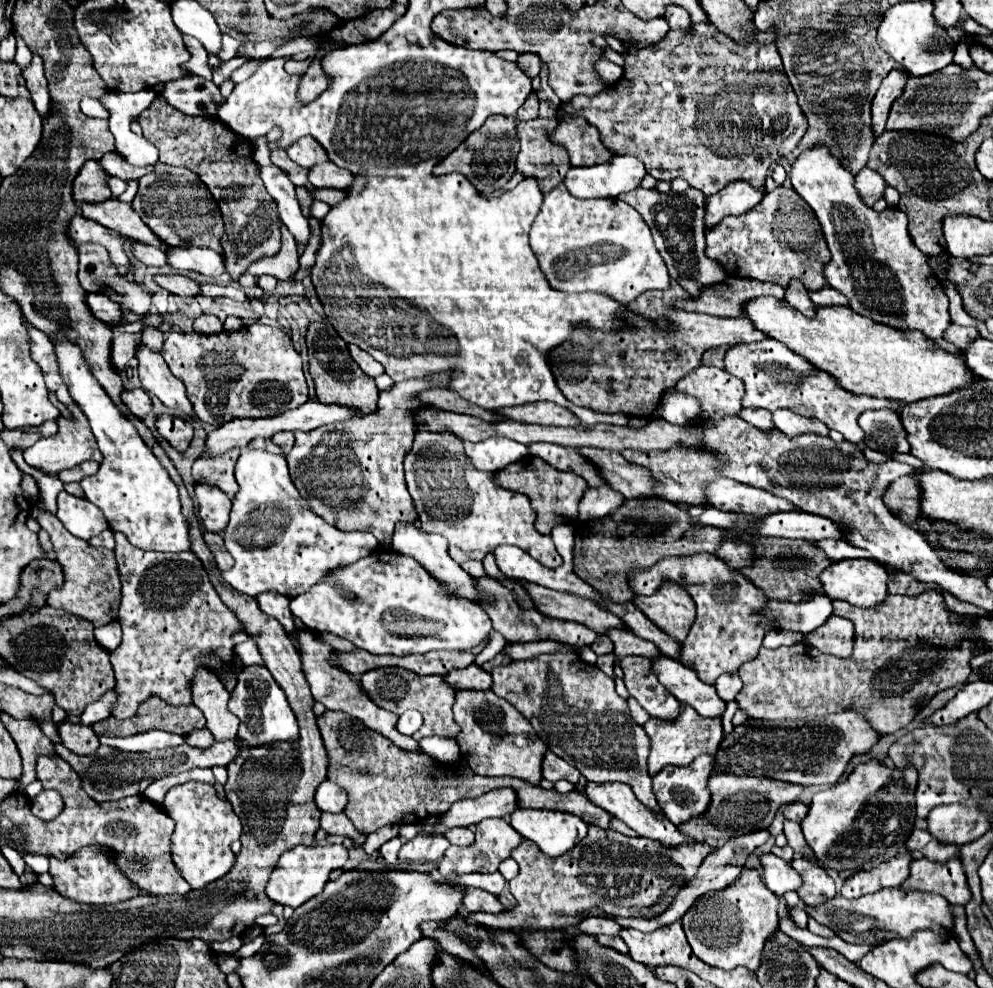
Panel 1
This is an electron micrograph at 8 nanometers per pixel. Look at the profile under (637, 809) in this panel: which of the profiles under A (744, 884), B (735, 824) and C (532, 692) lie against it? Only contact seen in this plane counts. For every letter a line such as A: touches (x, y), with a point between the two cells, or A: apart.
A: apart
B: touches (686, 834)
C: touches (630, 789)

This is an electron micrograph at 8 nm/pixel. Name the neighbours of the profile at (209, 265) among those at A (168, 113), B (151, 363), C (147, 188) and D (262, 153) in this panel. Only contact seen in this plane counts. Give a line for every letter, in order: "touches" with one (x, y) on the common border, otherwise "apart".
A: touches (224, 261)
B: apart
C: touches (197, 247)
D: apart

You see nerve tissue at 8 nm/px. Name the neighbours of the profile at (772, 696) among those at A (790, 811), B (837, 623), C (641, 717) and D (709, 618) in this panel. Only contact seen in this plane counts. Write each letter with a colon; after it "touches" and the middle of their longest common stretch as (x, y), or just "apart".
A: apart
B: touches (829, 653)
C: apart
D: touches (750, 660)

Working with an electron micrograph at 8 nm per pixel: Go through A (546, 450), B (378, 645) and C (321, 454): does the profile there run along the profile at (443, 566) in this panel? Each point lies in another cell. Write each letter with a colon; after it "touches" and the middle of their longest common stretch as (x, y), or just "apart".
A: apart
B: touches (431, 575)
C: touches (400, 522)

